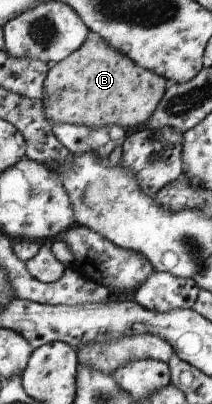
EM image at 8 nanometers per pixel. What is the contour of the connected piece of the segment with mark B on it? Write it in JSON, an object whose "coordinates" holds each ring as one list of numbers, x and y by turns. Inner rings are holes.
{"coordinates":[[90,31,79,51,51,66,45,80,45,117,53,125,72,123,93,129,120,125,135,131,147,126,155,115,169,84,166,77,139,67,129,55,113,49,103,37]]}

